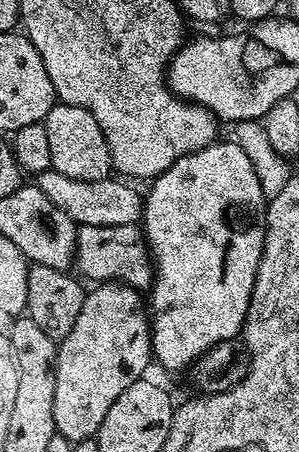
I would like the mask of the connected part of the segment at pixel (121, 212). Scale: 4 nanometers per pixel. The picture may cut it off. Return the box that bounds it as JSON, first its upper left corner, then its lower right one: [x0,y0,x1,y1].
[36,170,143,226]

